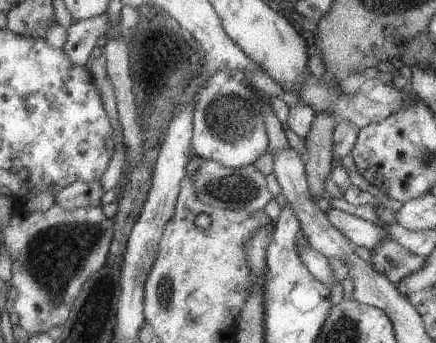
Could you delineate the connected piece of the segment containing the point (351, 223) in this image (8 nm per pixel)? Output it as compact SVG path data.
M330 207L327 211L328 220L355 246L364 246L368 250L375 249L381 240L389 238L387 232L379 226L354 216L349 212Z

